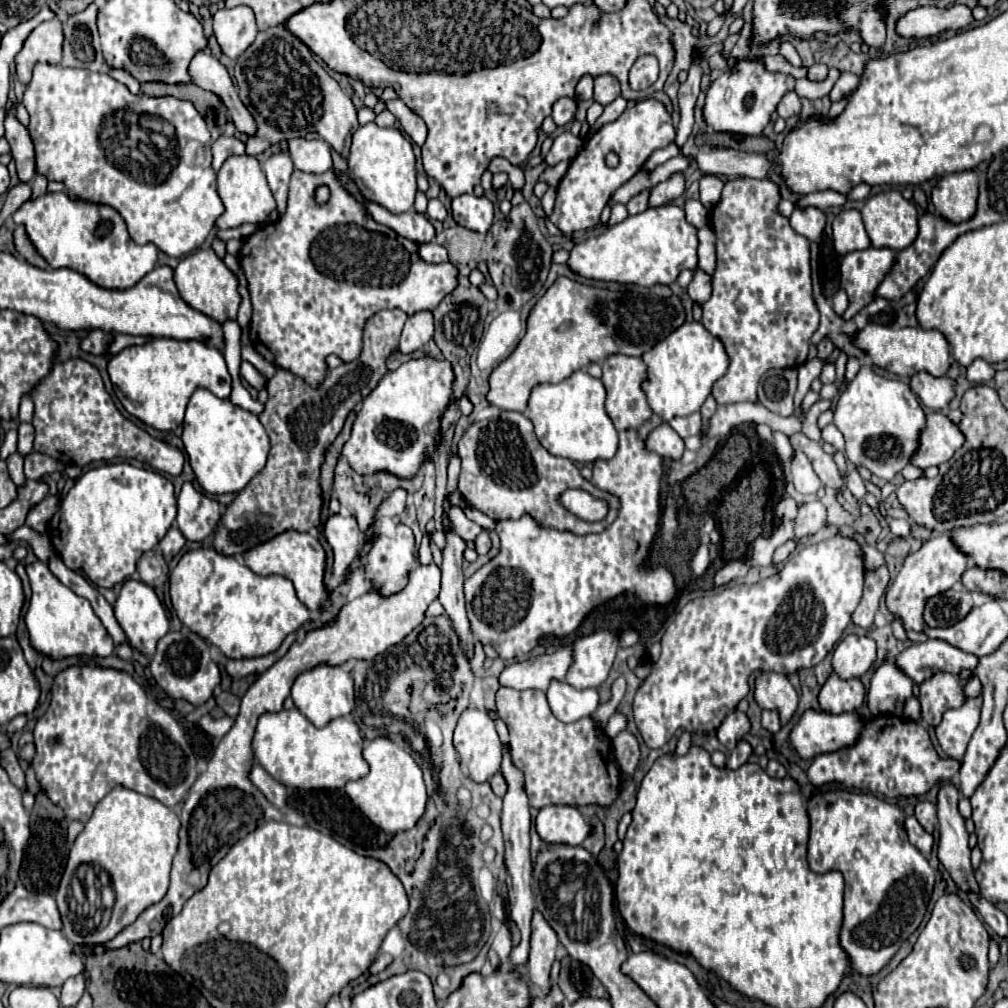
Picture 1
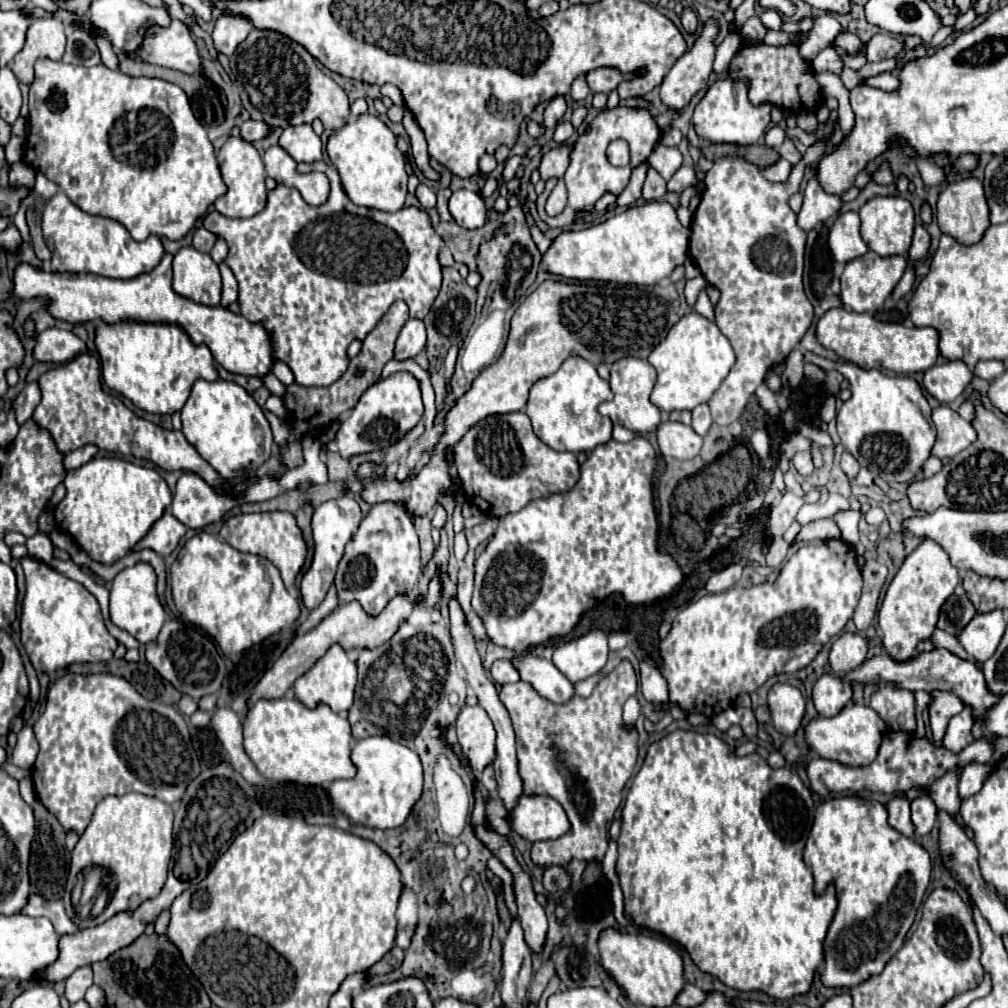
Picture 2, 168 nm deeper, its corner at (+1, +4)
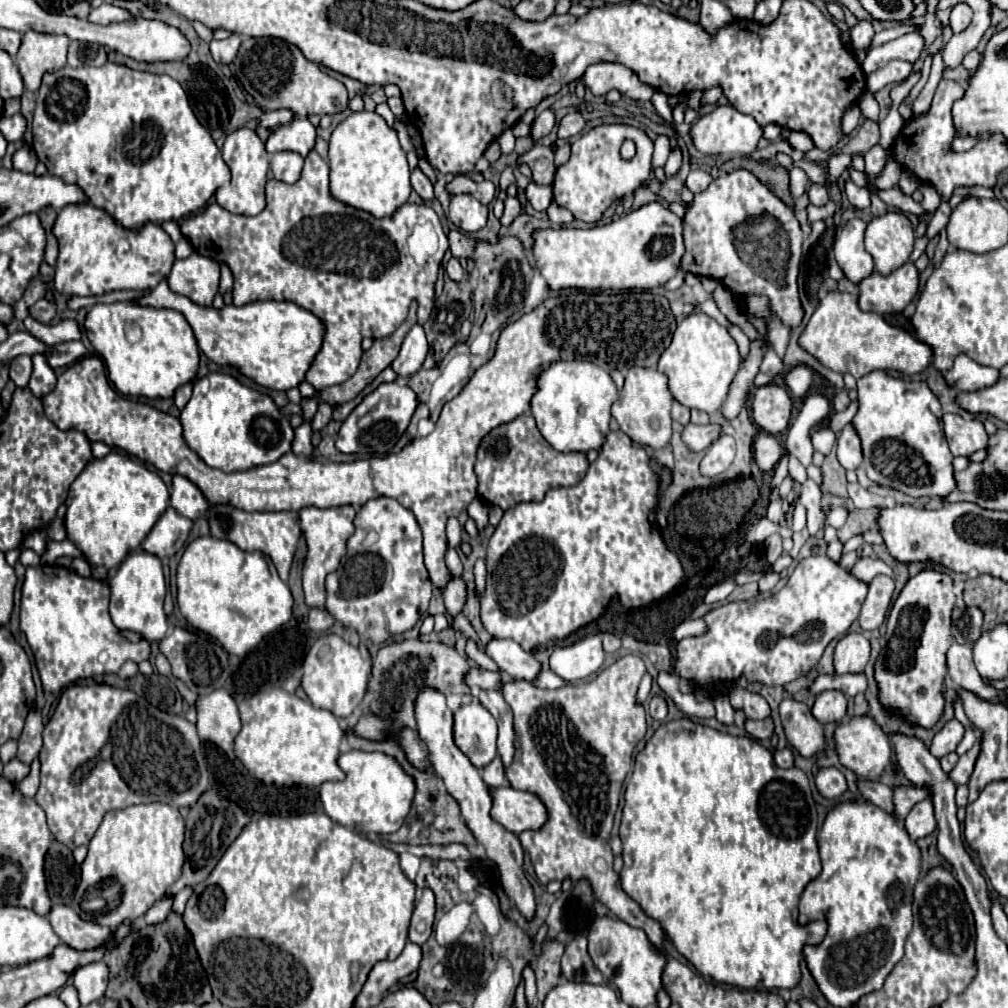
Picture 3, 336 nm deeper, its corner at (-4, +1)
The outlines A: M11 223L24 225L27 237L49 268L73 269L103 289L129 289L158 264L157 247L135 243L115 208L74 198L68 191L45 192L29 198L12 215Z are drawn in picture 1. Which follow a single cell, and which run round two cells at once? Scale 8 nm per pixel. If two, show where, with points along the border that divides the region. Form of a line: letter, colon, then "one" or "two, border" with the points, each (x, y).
A: one

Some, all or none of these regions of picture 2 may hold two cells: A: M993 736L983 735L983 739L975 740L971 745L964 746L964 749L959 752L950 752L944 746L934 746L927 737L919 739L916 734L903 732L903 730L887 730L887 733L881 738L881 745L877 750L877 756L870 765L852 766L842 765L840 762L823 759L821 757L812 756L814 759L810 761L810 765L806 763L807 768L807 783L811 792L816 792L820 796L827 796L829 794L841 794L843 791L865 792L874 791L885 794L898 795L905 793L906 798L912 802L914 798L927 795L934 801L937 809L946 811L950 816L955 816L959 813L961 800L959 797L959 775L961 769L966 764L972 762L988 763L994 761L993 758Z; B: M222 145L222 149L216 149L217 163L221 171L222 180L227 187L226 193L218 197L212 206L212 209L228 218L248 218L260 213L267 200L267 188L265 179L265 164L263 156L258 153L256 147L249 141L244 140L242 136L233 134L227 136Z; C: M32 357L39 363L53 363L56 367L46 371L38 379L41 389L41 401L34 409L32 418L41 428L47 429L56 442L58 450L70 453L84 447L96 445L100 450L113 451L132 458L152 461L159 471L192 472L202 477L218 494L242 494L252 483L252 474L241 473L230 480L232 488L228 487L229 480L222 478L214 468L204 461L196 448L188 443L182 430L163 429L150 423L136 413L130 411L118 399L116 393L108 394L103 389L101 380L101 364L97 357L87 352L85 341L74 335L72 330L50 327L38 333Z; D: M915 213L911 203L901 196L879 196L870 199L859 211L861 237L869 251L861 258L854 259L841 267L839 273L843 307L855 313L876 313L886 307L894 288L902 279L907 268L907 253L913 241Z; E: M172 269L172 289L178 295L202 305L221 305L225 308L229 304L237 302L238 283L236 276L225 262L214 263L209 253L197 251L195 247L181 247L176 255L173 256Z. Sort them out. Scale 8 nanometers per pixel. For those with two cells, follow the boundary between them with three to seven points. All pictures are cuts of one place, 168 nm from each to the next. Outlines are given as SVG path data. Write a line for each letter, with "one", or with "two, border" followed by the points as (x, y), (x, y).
A: two, border (960, 770), (953, 768), (937, 779), (934, 779), (925, 787), (912, 787), (904, 792)
B: one
C: two, border (86, 352), (81, 352), (69, 360), (57, 364)
D: two, border (869, 251), (872, 250), (879, 256), (892, 256), (895, 254), (906, 256)
E: two, border (219, 264), (221, 284), (221, 304)

